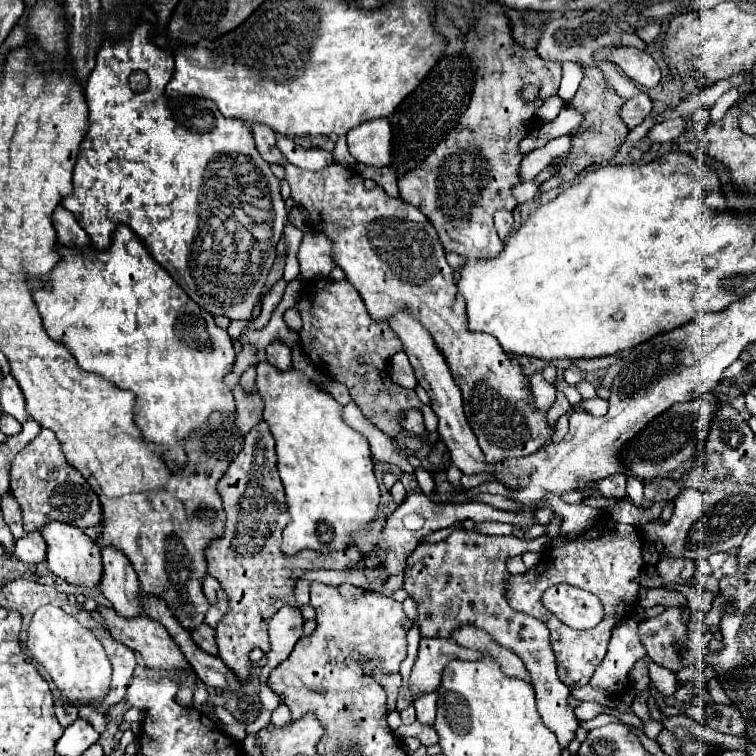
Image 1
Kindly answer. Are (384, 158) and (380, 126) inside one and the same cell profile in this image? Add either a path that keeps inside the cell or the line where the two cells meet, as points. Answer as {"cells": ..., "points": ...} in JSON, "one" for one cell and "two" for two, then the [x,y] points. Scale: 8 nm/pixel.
{"cells":"one","points":[[382,142]]}

